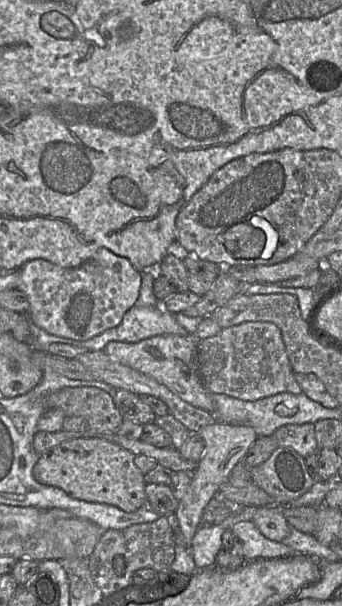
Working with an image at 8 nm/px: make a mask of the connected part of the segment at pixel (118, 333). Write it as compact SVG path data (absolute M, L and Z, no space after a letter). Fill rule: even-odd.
M134 305L131 309L129 309L123 316L121 323L113 328L107 329L101 334L86 340L86 341L76 341L64 337L59 337L56 335L52 335L47 333L45 330L36 326L34 323L30 323L29 331L30 336L35 338L39 344L48 345L52 343L64 343L77 347L84 348L87 352L92 351L100 351L104 350L106 345L112 341L121 341L128 343L137 343L143 339L147 339L150 337L163 335L163 334L171 334L171 335L179 335L179 336L187 336L187 335L195 335L196 330L202 321L201 317L189 317L186 316L183 312L177 314L171 314L167 312L162 305L154 306L154 307L145 307L145 306L136 306ZM177 321L184 324L186 327L191 329L192 334L189 334L185 328L183 328Z

